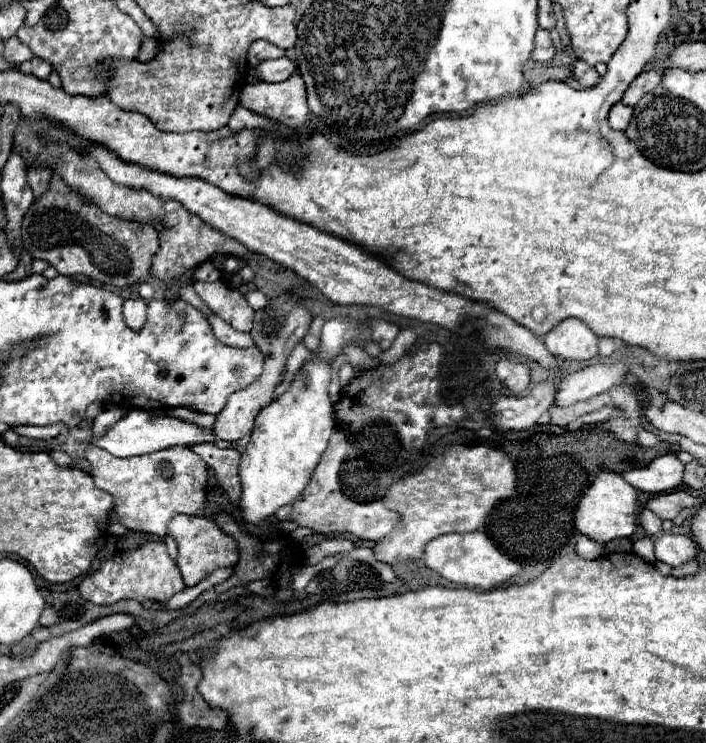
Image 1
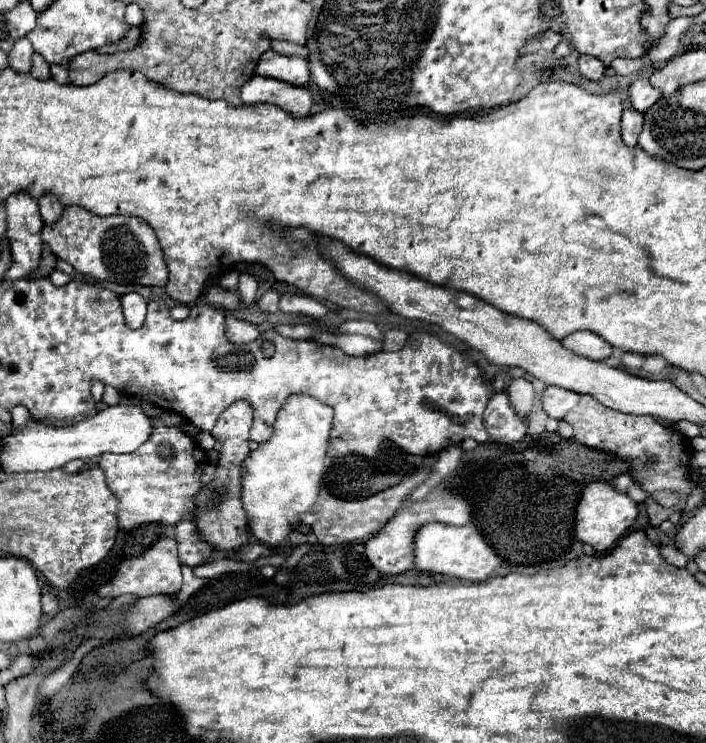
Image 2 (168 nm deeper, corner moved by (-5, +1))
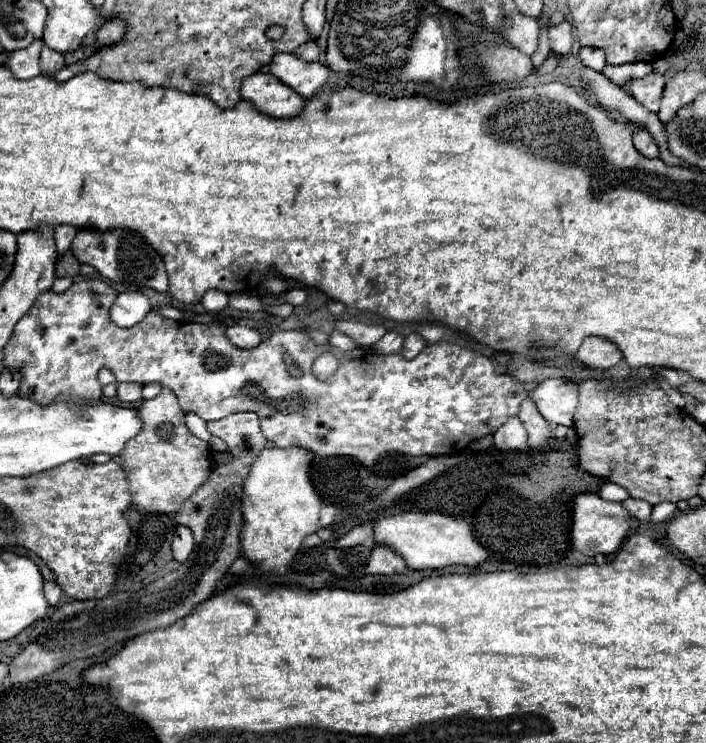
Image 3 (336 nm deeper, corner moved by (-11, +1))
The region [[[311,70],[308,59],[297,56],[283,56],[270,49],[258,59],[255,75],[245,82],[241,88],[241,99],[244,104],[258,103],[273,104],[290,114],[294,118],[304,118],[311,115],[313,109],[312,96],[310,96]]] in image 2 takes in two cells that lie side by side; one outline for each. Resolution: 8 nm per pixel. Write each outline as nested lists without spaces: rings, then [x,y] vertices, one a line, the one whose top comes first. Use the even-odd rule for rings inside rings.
[[[272,49],[258,59],[255,75],[282,80],[296,87],[310,88],[312,84],[308,59],[283,56]]]
[[[254,75],[241,88],[241,99],[244,104],[273,104],[294,118],[311,115],[313,109],[310,88],[296,87],[265,76]]]

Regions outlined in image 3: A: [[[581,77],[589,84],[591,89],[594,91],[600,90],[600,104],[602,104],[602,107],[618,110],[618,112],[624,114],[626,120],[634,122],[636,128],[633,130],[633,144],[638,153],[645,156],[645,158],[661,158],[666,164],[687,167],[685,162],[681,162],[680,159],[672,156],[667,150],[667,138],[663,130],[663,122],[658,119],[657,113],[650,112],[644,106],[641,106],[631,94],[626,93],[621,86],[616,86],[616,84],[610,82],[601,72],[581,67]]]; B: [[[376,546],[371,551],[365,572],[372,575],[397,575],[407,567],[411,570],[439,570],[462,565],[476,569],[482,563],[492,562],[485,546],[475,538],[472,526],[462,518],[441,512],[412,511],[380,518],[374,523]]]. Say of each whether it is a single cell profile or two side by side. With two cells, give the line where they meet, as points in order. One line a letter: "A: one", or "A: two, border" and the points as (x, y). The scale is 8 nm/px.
A: two, border (635, 126), (644, 126), (651, 133), (657, 144), (659, 157)
B: two, border (377, 545), (382, 544), (391, 547), (405, 561), (407, 566)

